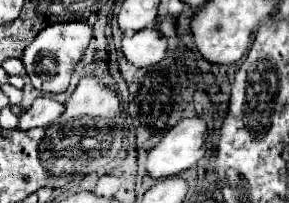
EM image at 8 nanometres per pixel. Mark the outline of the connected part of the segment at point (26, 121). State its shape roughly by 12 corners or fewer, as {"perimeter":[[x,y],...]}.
{"perimeter":[[40,96],[20,116],[20,130],[50,126],[64,104]]}

